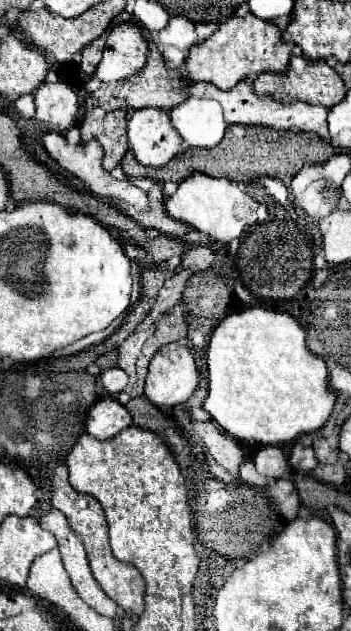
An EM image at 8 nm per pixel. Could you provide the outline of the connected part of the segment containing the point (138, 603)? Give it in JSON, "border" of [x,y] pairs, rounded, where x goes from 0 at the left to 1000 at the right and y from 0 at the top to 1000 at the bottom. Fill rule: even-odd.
{"border":[[[188,737],[160,740],[154,756],[148,756],[148,769],[154,769],[148,800],[188,816],[199,835],[239,857],[239,870],[245,870],[245,880],[251,880],[251,889],[256,889],[256,902],[262,902],[279,927],[336,959],[399,975],[410,968],[410,918],[382,895],[348,892],[319,880],[313,857],[308,857],[308,832],[302,832],[302,819],[296,819],[285,797],[262,784],[234,784],[234,781],[205,775],[205,769],[194,765],[194,740]]]}

